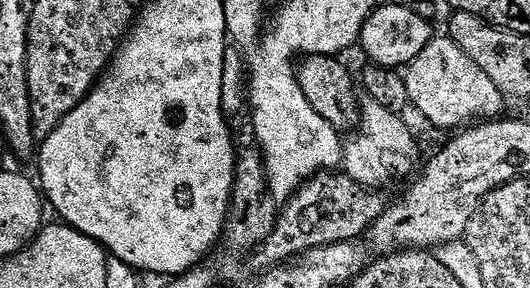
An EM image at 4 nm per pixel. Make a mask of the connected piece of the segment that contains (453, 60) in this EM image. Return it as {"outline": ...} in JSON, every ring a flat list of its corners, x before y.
{"outline":[[450,37,432,38,431,43,425,45,425,49,421,49,419,56,412,63,407,64,402,80,407,90,409,103,412,103,435,127,455,127,451,129,459,129,472,121,487,121,492,117,499,117,504,114,503,102,505,102,505,96,503,92,493,85,493,81,489,81,486,73]]}

